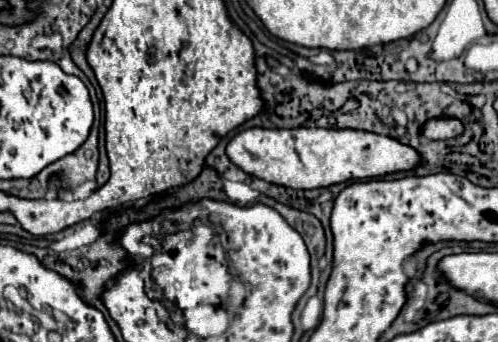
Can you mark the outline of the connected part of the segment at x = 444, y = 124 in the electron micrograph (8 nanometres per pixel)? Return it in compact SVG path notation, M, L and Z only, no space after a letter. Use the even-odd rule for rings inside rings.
M435 118L429 120L423 128L423 136L429 140L445 140L445 138L455 138L463 132L463 126L459 124L459 120L443 120L443 118Z

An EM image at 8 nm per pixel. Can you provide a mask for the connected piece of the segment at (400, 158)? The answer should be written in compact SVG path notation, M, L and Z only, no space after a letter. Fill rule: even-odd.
M249 128L237 132L229 140L225 152L229 160L243 172L295 190L325 188L347 180L377 178L399 170L411 170L415 164L419 164L419 154L395 138L361 130L333 128Z

